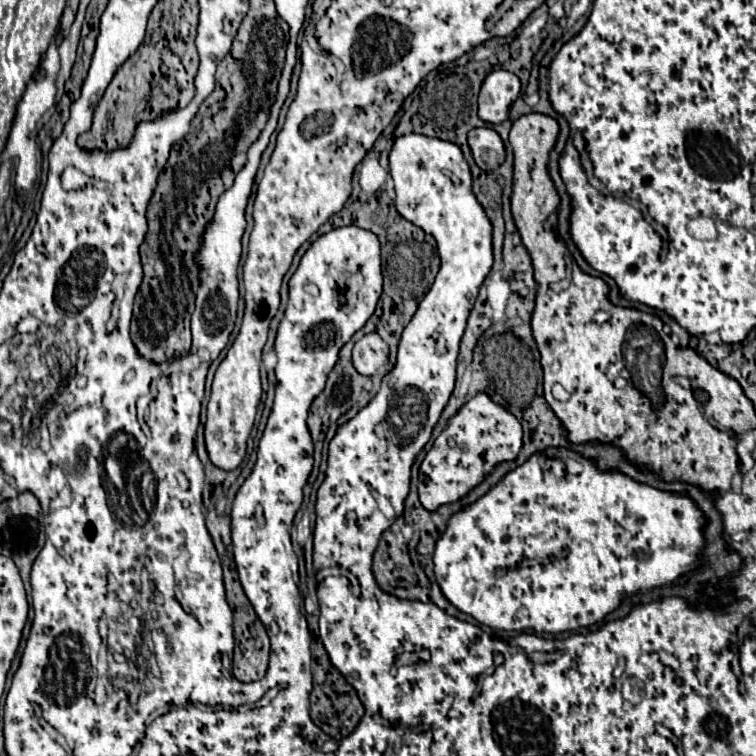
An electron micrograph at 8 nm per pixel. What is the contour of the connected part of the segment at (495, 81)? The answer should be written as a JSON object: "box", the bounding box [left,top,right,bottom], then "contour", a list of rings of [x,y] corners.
{"box":[479,70,521,124],"contour":[[[495,70],[491,72],[479,92],[479,118],[489,124],[505,122],[511,104],[521,92],[521,82],[513,72]]]}

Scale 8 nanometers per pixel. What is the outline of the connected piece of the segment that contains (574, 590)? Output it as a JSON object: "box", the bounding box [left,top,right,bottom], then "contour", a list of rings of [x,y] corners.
{"box":[433,454,703,632],"contour":[[[533,454],[523,466],[509,472],[491,492],[487,492],[483,498],[479,498],[469,508],[457,512],[451,516],[445,534],[435,544],[433,564],[435,564],[435,578],[441,586],[445,598],[459,608],[461,612],[473,616],[477,622],[487,624],[491,628],[499,630],[535,630],[535,632],[567,632],[581,626],[595,624],[603,620],[615,606],[621,602],[623,594],[631,594],[641,590],[651,590],[655,586],[669,586],[675,580],[685,580],[685,572],[695,568],[699,564],[697,554],[703,550],[703,518],[695,504],[685,496],[675,496],[669,492],[659,492],[651,486],[637,484],[625,474],[619,472],[601,472],[593,462],[587,462],[587,470],[583,470],[579,476],[567,476],[563,472],[563,462],[559,458],[549,458],[545,454]]]}

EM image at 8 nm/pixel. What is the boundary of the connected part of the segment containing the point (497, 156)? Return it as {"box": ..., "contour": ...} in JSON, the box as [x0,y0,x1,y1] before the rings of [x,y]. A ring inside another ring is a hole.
{"box":[467,128,505,170],"contour":[[[473,128],[467,136],[473,158],[481,170],[497,170],[505,160],[505,148],[499,134],[491,128]]]}

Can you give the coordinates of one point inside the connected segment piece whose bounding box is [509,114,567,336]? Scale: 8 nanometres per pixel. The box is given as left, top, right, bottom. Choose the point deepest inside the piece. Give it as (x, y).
(534, 201)

